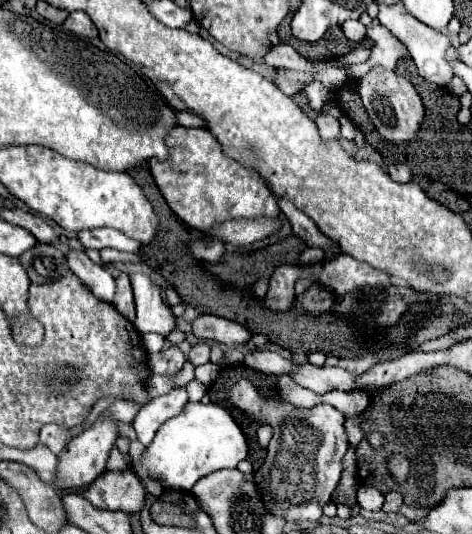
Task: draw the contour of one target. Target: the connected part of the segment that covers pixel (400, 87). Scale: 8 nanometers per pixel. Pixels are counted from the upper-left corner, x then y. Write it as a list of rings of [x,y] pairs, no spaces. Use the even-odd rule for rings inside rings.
[[[372,67],[364,77],[358,79],[358,95],[362,97],[362,103],[368,111],[368,117],[372,119],[378,133],[388,139],[390,143],[408,143],[414,139],[416,131],[420,129],[420,121],[424,115],[422,101],[414,89],[414,85],[404,79],[402,75],[396,75],[394,71],[388,71],[384,67]]]

